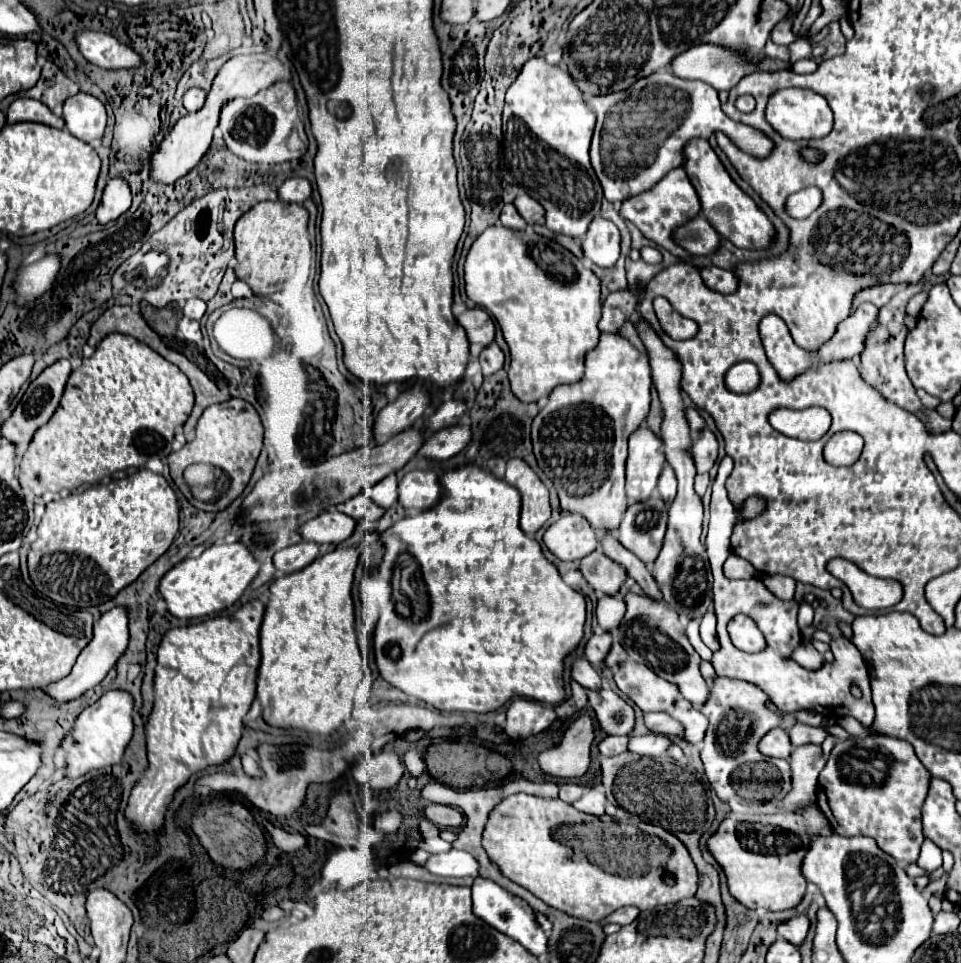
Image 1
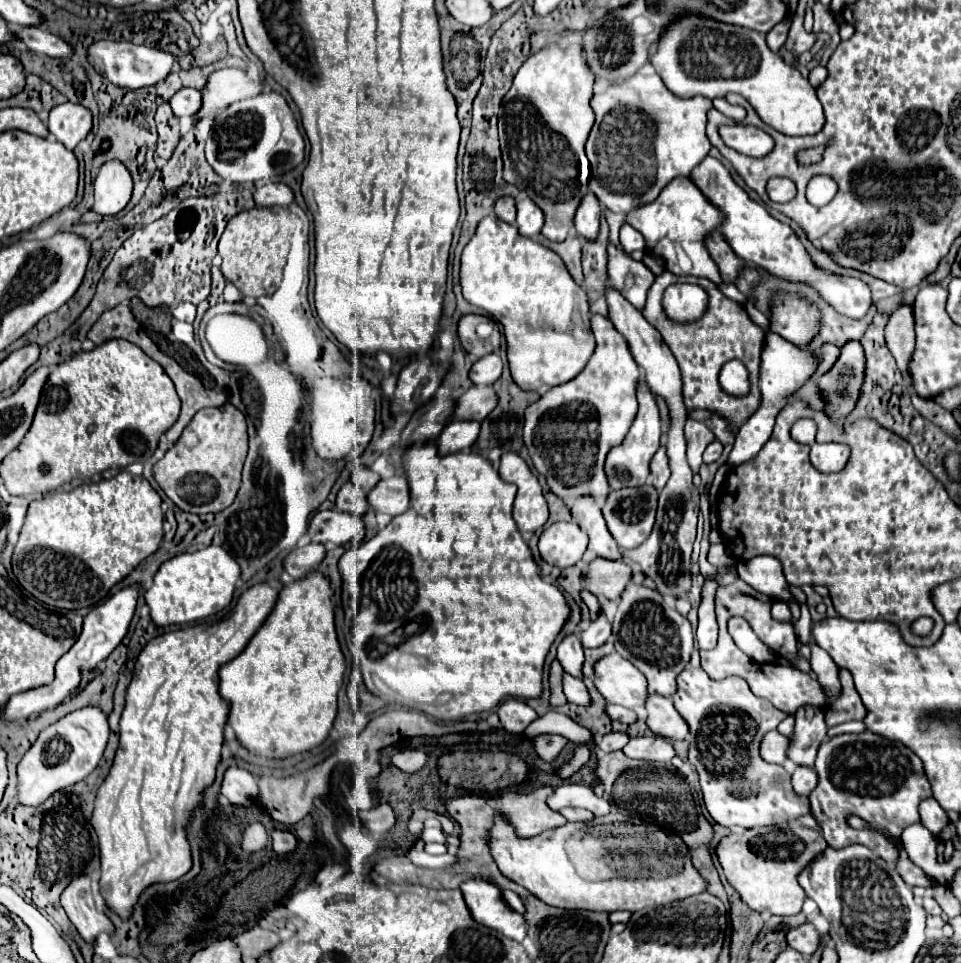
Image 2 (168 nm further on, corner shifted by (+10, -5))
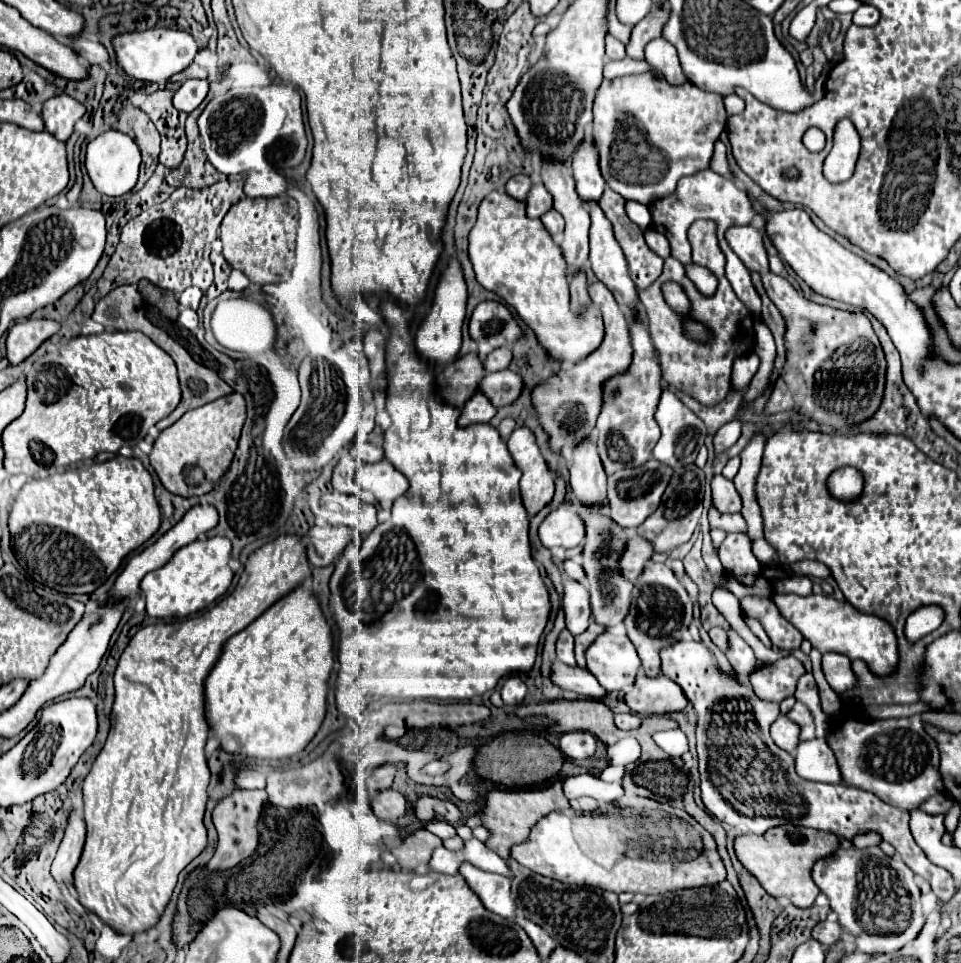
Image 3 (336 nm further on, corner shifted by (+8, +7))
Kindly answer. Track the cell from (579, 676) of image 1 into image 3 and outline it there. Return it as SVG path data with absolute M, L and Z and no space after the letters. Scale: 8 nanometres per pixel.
M566 577L564 579L564 611L566 611L566 627L572 635L580 635L586 631L592 611L590 611L590 597L588 589Z

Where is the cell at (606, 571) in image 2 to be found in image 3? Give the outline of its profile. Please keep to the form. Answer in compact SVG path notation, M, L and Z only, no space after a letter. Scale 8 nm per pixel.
M640 535L630 537L628 547L626 547L624 555L622 555L622 563L620 563L622 573L624 573L630 581L636 581L638 575L642 573L644 565L650 561L652 553L654 553L654 549L652 549L652 543L650 543L650 541L642 539Z

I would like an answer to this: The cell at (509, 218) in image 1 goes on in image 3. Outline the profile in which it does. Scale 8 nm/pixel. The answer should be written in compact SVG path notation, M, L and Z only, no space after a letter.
M514 175L508 183L506 183L506 191L508 195L512 195L514 199L524 201L528 197L528 191L532 187L532 181L528 175Z

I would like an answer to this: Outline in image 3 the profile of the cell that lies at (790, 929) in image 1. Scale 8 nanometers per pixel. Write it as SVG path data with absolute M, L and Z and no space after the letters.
M824 921L824 923L818 923L818 925L814 927L812 937L814 937L814 939L818 939L820 943L824 943L826 947L830 947L830 945L834 945L834 943L838 943L838 941L840 941L842 931L844 931L844 929L842 929L838 923Z

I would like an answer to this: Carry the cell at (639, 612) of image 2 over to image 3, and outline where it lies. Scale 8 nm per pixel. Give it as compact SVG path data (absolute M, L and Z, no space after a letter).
M654 561L646 563L642 577L634 585L630 613L624 619L626 629L628 629L628 637L634 643L636 651L642 659L642 667L644 667L646 675L658 675L660 673L658 651L684 637L688 625L694 619L692 607L694 607L692 599L688 597L686 589L682 587L682 583L678 581L678 577L674 575L674 571L668 565L654 563Z

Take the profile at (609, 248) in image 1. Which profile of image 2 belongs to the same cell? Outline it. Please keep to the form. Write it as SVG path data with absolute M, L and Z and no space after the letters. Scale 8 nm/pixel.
M588 193L584 197L584 203L580 203L580 211L576 211L574 227L576 227L578 235L590 243L598 237L598 233L600 233L600 205L592 193Z

